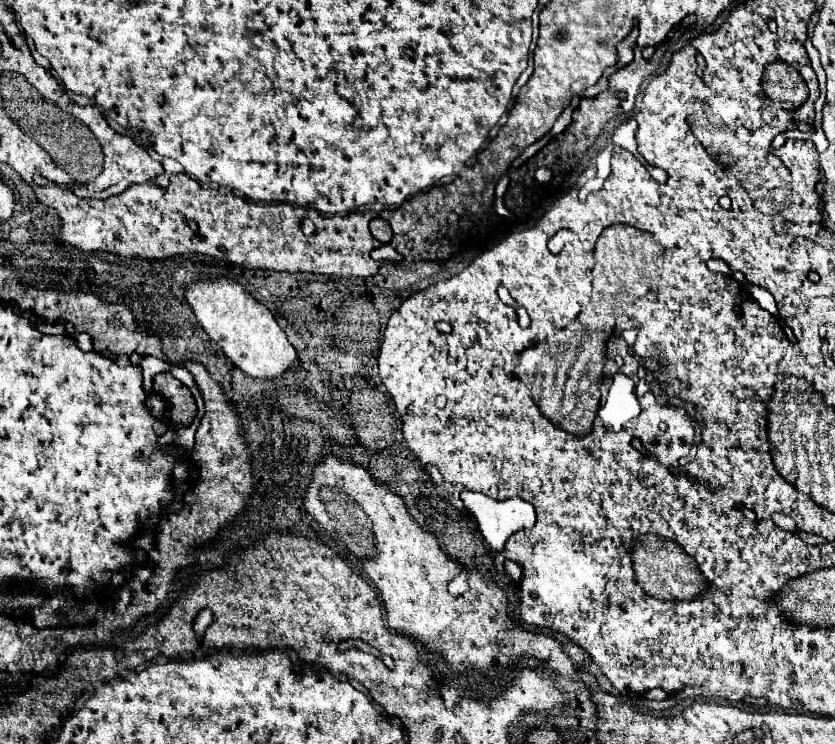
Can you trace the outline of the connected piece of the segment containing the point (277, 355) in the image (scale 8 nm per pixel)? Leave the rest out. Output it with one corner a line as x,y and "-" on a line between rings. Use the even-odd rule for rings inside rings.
225,277
217,281
199,281
187,287
187,303
205,333
225,351
225,355
247,375
257,379
277,379
293,363
299,363
295,347
277,325
271,311
247,295
245,287

